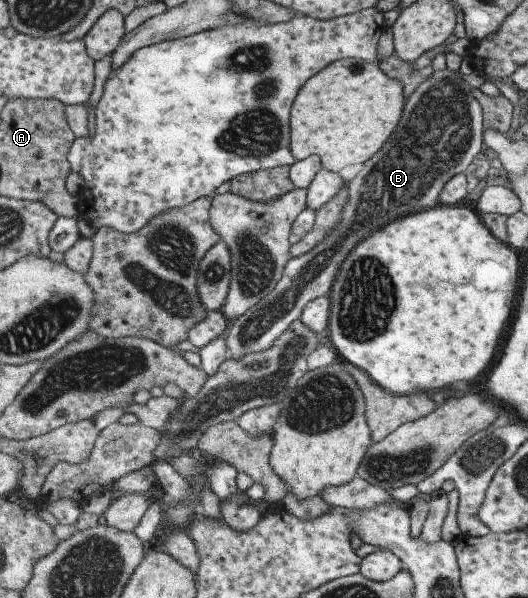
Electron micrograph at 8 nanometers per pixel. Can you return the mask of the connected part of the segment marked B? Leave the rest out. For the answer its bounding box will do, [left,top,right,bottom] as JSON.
[227,68,483,358]

